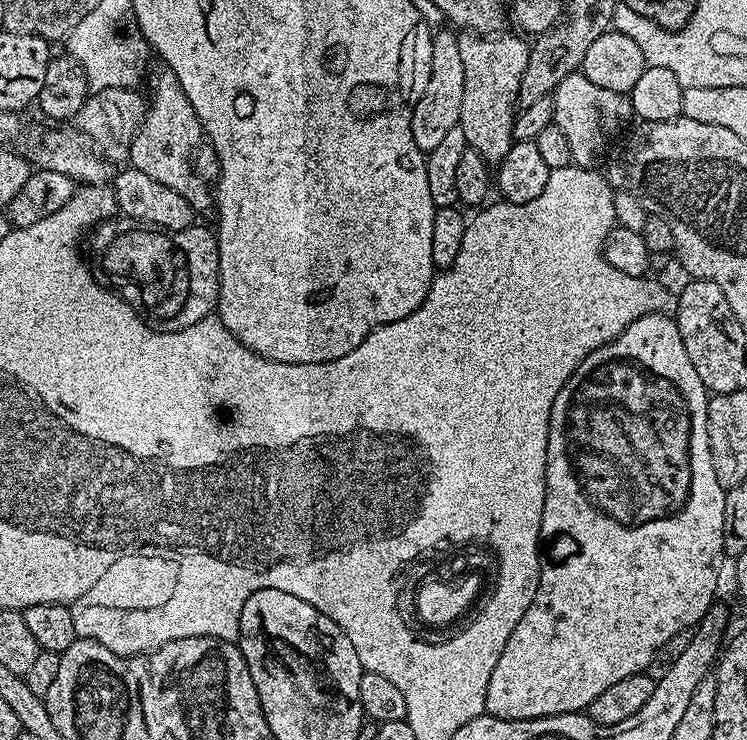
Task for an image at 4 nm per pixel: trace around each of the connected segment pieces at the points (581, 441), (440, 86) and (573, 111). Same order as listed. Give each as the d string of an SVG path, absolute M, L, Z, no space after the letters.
M662 312L646 314L630 322L627 330L616 340L611 340L606 346L591 352L564 383L558 398L554 398L548 423L546 490L540 523L542 559L538 594L534 594L530 610L522 614L522 622L514 626L514 634L510 634L510 642L506 642L502 658L498 658L498 666L494 666L494 674L490 676L490 686L486 692L484 710L487 715L503 720L537 720L540 716L583 713L590 706L590 702L594 702L594 698L598 698L598 694L603 694L608 687L614 686L614 682L630 678L633 671L630 666L639 665L636 664L639 660L641 663L654 658L658 646L664 645L669 638L674 638L674 634L689 631L688 620L703 620L706 606L711 605L714 600L712 564L718 563L720 557L724 558L726 554L722 542L726 489L718 482L718 474L714 474L714 458L708 433L709 399L708 389L705 388L702 378L698 378L698 370L694 370L690 354L686 354L686 342L682 342L682 334L675 319Z
M450 28L439 29L432 38L431 78L426 82L426 90L415 104L411 116L411 134L421 152L432 152L443 141L447 131L459 125L464 89L465 66L462 63L459 35Z
M584 75L567 76L556 87L554 93L556 114L554 123L566 134L572 151L572 164L577 168L597 167L600 155L608 148L608 143L624 128L628 119L633 119L632 101L627 95L604 90L596 86Z

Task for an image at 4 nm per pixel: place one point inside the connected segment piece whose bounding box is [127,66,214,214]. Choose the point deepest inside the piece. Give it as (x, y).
(162, 148)

